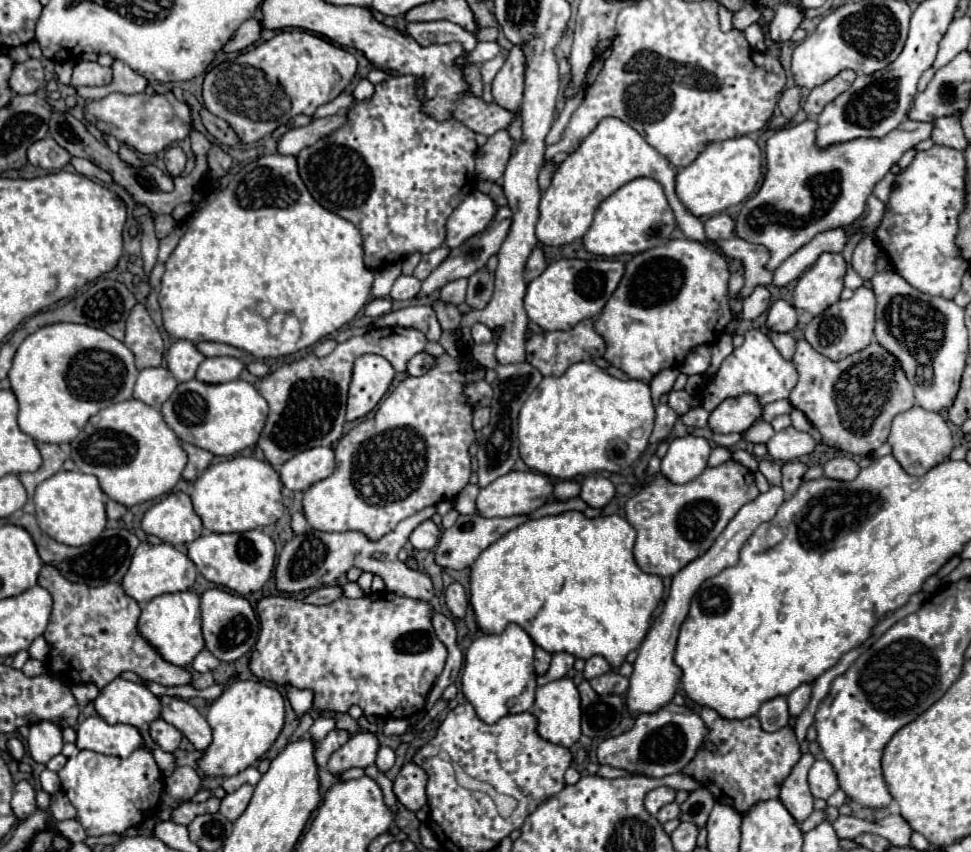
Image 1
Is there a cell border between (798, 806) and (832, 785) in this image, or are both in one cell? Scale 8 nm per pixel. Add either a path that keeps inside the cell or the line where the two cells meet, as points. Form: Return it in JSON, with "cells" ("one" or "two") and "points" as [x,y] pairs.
{"cells":"two","points":[[815,798],[812,795],[812,792],[810,791],[810,786],[808,783],[808,773],[810,772],[812,765],[816,762],[816,757]]}

